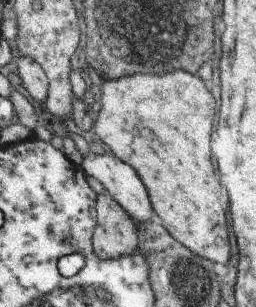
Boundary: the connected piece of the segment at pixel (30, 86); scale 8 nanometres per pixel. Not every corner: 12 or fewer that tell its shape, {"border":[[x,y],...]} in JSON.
{"border":[[21,56],[17,68],[23,87],[45,102],[50,80],[33,57]]}

